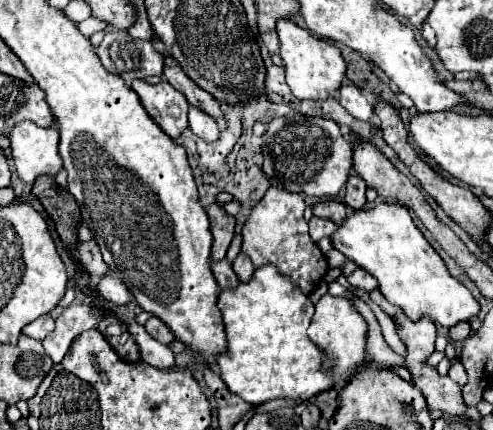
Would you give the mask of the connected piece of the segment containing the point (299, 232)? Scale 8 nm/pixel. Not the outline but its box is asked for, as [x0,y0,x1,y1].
[242,187,328,295]

